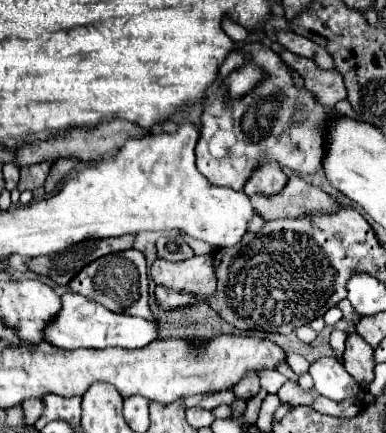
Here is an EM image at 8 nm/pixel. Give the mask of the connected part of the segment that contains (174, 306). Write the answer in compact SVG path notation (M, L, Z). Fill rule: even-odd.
M156 286L154 294L156 294L156 304L158 304L160 310L164 310L164 312L178 310L178 308L186 308L186 306L194 306L194 304L200 302L200 300L194 298L192 294L184 294L184 292L178 294L178 292L166 290L164 286Z

